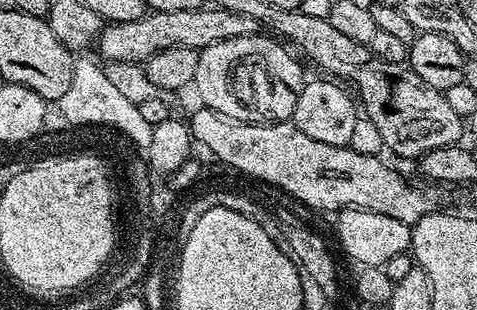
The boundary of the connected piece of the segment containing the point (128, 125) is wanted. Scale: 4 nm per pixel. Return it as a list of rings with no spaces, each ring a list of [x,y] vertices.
[[[77,57],[73,61],[69,89],[56,102],[63,120],[71,127],[110,126],[122,132],[132,143],[146,150],[151,143],[152,124],[144,121],[139,105],[118,88],[117,84],[90,58]]]

